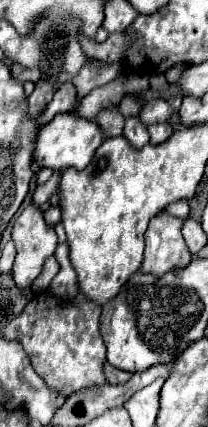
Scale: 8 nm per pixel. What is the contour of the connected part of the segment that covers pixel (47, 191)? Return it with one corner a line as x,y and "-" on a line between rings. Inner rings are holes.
53,172
53,176
45,182
45,184
39,184
33,192
33,202
37,206
45,204
57,190
59,190
59,178
61,178
61,172

